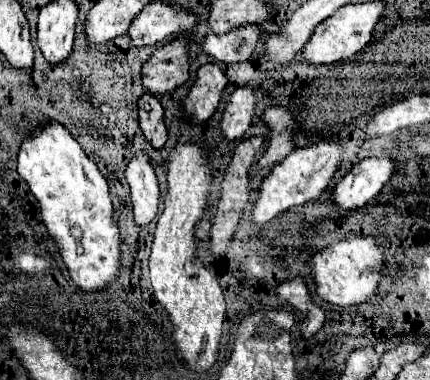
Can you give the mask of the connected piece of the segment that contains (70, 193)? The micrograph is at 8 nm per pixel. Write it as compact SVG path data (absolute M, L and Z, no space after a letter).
M50 120L38 132L38 138L24 140L18 152L18 174L26 180L32 194L40 202L42 220L58 246L58 252L68 268L74 284L84 292L100 292L114 284L120 276L120 230L114 220L114 206L110 200L110 190L106 178L100 174L98 166L84 154L80 144L70 136L70 132L60 124Z

